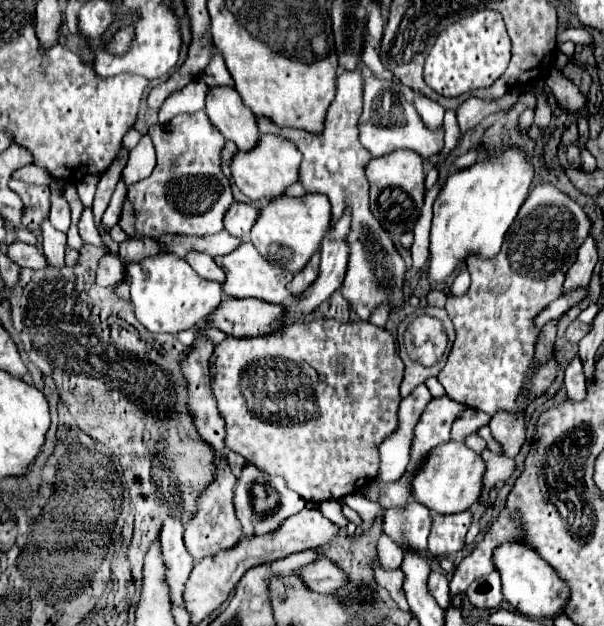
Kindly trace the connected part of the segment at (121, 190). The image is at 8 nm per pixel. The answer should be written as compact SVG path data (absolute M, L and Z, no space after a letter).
M122 180L118 182L114 194L112 194L112 200L102 216L102 224L106 228L112 228L114 224L118 224L118 218L120 218L120 210L122 210L122 202L124 202L124 196L126 196L126 186L122 184Z

